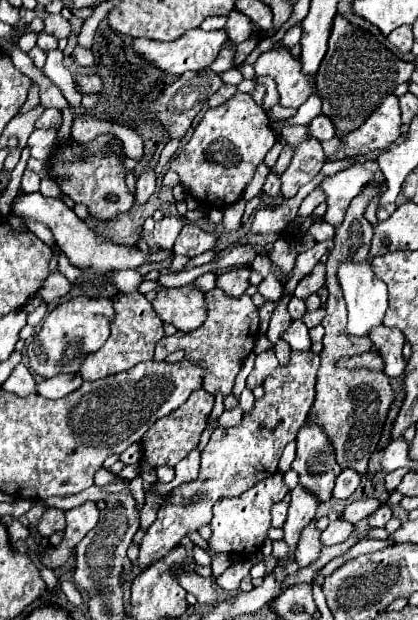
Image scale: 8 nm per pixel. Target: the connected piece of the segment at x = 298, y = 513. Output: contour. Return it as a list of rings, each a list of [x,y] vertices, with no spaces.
[[[297,485],[293,491],[291,491],[291,503],[289,503],[289,515],[287,515],[287,521],[285,521],[285,543],[289,545],[289,559],[287,561],[281,561],[277,563],[277,567],[273,569],[275,577],[283,579],[287,577],[287,573],[283,571],[283,565],[287,565],[289,561],[293,561],[293,553],[295,553],[295,547],[297,547],[297,541],[299,541],[299,533],[303,531],[303,527],[315,517],[315,511],[319,507],[319,501],[317,497],[313,497],[313,493],[301,485]]]

